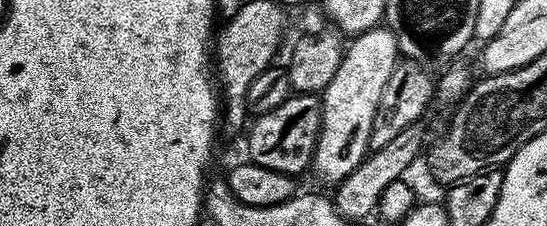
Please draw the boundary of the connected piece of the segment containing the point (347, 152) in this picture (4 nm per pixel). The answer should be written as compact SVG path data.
M386 28L367 30L351 39L342 64L322 91L323 128L320 129L320 142L316 146L314 170L331 184L339 184L354 168L360 166L369 153L368 139L378 100L397 63L398 51L392 33Z

